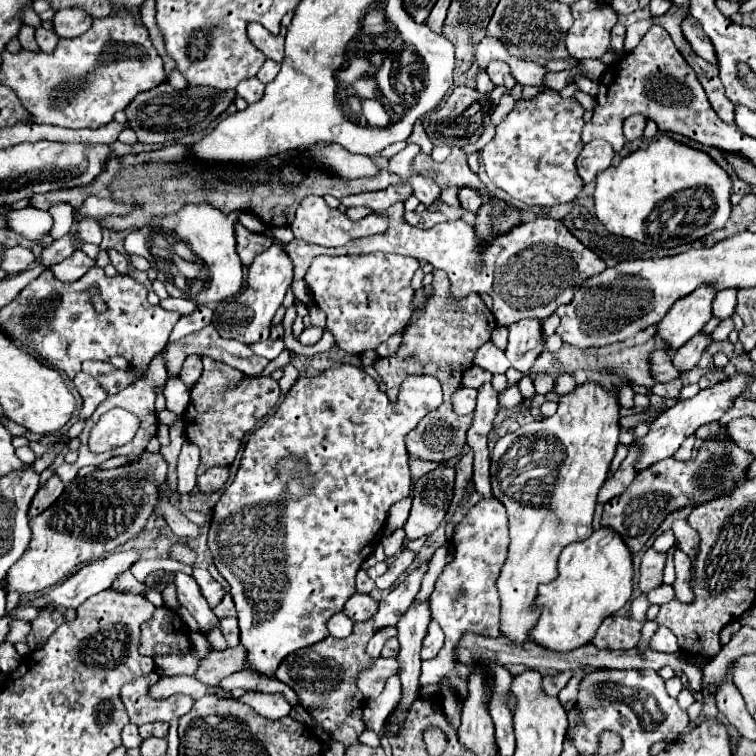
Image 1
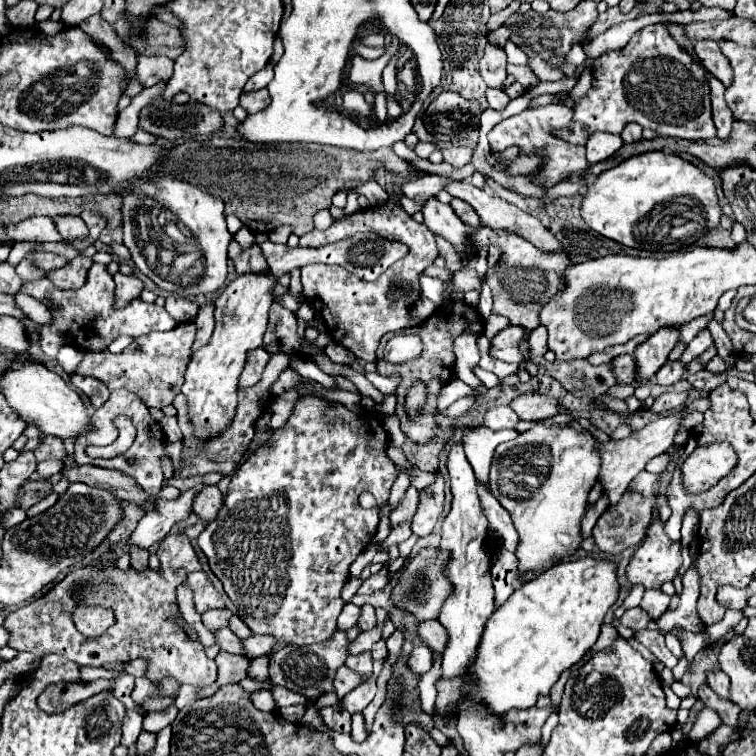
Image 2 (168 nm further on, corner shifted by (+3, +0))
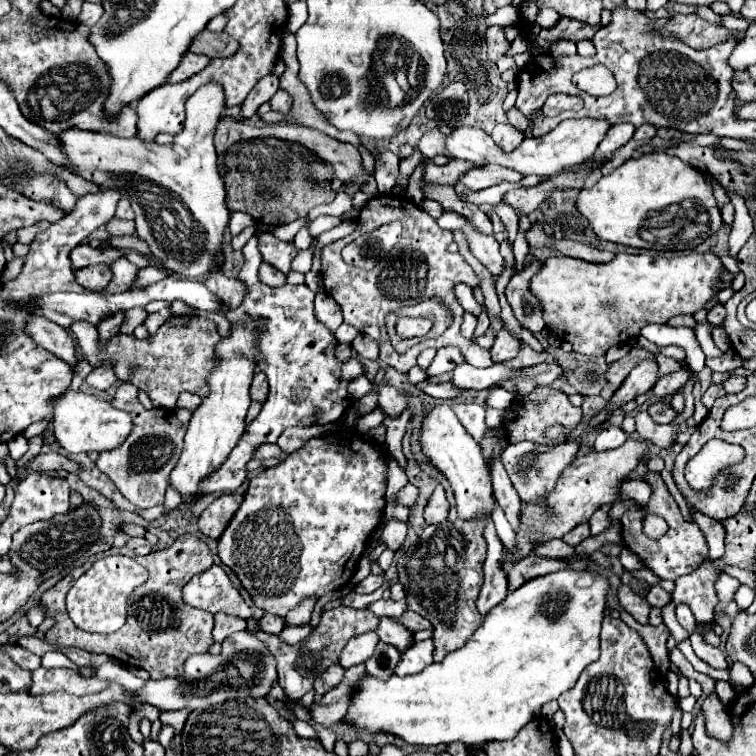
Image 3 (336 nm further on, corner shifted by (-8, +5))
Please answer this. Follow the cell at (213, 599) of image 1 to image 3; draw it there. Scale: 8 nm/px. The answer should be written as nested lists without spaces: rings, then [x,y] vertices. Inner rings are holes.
[[[212,565],[208,571],[188,581],[184,587],[184,601],[208,613],[226,613],[242,619],[252,619],[250,605],[218,565]]]

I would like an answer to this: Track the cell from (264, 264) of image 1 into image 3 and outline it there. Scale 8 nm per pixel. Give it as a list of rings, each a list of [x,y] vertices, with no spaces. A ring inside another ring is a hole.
[[[236,325],[232,327],[232,335],[222,339],[216,345],[216,353],[220,363],[212,371],[208,379],[210,395],[202,399],[202,405],[194,411],[188,431],[184,437],[184,451],[180,455],[178,465],[170,473],[170,487],[174,487],[180,497],[188,503],[202,499],[200,481],[208,479],[220,465],[228,459],[228,453],[234,449],[238,439],[244,433],[244,417],[250,407],[250,383],[252,373],[256,369],[254,353],[256,353],[256,333],[252,325]]]

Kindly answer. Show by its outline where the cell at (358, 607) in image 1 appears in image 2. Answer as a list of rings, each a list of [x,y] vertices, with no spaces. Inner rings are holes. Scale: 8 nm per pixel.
[[[365,604],[361,606],[361,616],[359,616],[359,622],[357,626],[361,630],[371,630],[375,626],[375,608],[371,604]]]

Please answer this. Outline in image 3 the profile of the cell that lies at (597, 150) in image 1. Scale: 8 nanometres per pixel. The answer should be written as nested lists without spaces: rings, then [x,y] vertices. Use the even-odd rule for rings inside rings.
[[[628,123],[612,125],[612,127],[608,129],[608,133],[606,133],[606,137],[602,139],[598,151],[600,151],[602,155],[610,157],[616,149],[620,149],[622,145],[626,145],[626,143],[632,139],[634,129],[636,129],[636,127],[634,127],[634,125],[628,125]]]

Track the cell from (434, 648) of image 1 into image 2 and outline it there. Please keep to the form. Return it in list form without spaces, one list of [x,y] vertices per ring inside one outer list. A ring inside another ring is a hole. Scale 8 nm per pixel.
[[[417,646],[417,648],[413,648],[413,652],[411,652],[409,658],[407,658],[407,664],[409,664],[409,668],[411,668],[413,672],[417,672],[417,674],[423,674],[423,672],[431,670],[431,666],[433,666],[433,656],[431,656],[429,646]]]

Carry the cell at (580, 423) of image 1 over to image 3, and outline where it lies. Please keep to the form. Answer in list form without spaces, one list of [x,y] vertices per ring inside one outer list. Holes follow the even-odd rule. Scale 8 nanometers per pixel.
[[[568,439],[566,443],[562,445],[556,445],[552,449],[544,449],[540,445],[534,445],[534,443],[528,443],[528,441],[522,441],[522,443],[516,443],[516,445],[508,445],[502,453],[502,465],[514,485],[514,489],[518,491],[520,499],[524,503],[532,501],[532,503],[540,503],[544,505],[544,497],[554,489],[556,485],[556,479],[560,477],[562,469],[568,467],[572,463],[572,459],[576,457],[580,449],[580,443],[578,441],[572,441]]]

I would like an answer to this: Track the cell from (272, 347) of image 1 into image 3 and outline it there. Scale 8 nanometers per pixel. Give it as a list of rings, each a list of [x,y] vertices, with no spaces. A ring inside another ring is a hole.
[[[364,375],[364,377],[358,377],[356,381],[352,381],[350,385],[348,385],[348,393],[350,393],[350,397],[354,399],[354,401],[358,401],[360,397],[364,397],[364,395],[368,395],[372,391],[372,383],[370,383],[370,379]]]

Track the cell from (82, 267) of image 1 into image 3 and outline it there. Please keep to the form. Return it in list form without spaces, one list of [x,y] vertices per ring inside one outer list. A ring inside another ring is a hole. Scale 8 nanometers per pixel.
[[[92,265],[76,271],[78,285],[90,291],[104,291],[110,279],[112,279],[112,271],[106,265]]]

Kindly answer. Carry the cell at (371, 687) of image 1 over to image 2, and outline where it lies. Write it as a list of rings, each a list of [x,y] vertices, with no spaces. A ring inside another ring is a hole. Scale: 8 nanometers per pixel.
[[[341,666],[341,670],[337,670],[337,676],[335,676],[335,692],[339,698],[343,698],[353,688],[357,688],[361,682],[363,682],[363,678],[357,676],[357,672],[349,670],[347,666]]]

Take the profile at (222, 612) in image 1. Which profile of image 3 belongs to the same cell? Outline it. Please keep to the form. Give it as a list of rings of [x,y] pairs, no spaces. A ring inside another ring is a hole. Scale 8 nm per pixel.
[[[216,613],[214,615],[214,629],[212,629],[212,639],[216,643],[222,643],[226,637],[230,637],[236,631],[244,631],[246,621],[240,617],[232,617],[226,613]]]

